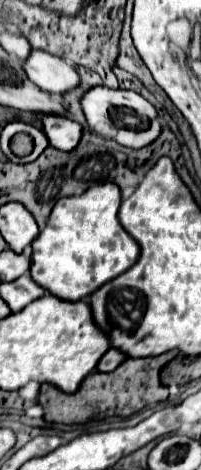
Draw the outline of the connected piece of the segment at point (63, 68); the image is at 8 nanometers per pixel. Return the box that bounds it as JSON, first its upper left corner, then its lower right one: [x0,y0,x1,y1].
[23,50,79,94]

